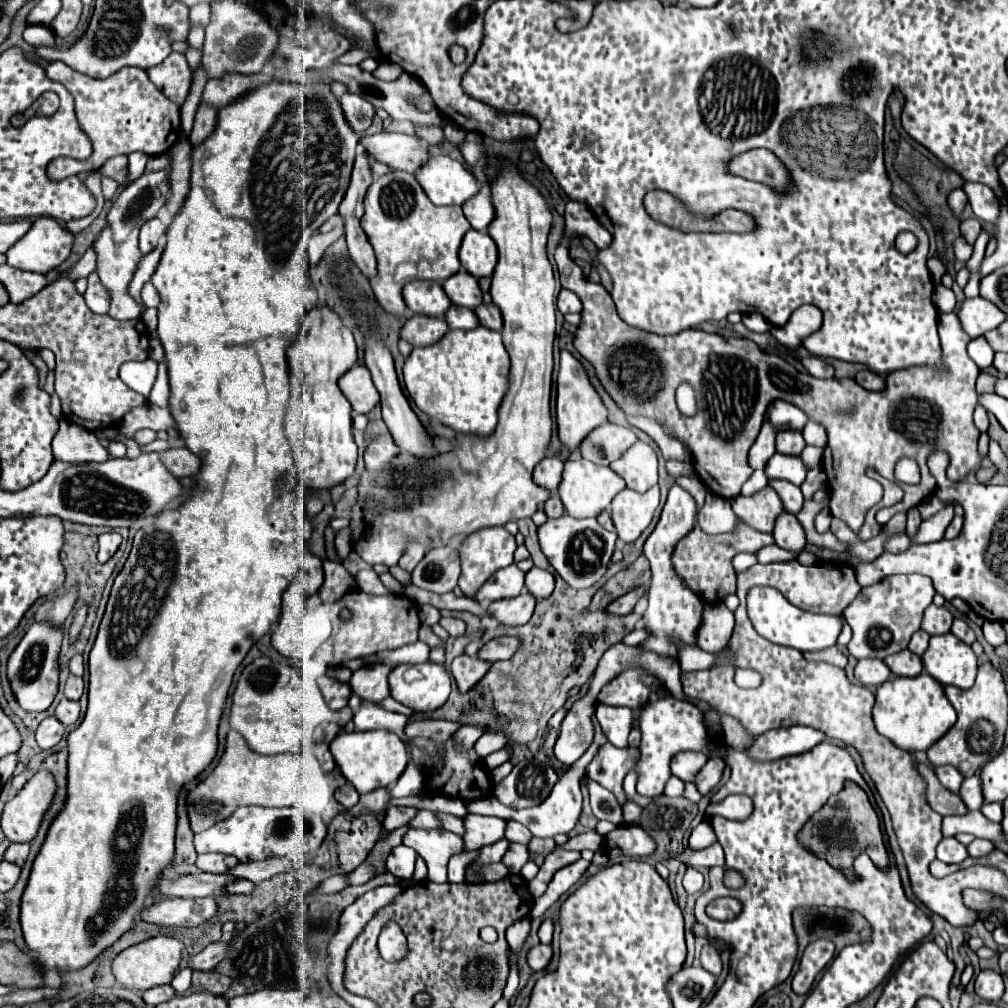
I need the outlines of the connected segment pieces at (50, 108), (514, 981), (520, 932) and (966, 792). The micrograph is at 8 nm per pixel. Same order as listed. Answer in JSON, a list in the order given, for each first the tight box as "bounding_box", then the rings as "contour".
[{"bounding_box":[11,92,59,128],"contour":[[[45,92],[27,110],[15,114],[11,118],[11,124],[15,128],[19,128],[19,126],[23,126],[33,116],[53,116],[57,112],[57,108],[59,108],[59,96],[55,92]]]},{"bounding_box":[503,949,519,1001],"contour":[[[511,949],[509,950],[509,965],[510,965],[509,976],[503,992],[503,997],[507,1001],[511,1000],[512,996],[515,995],[516,990],[519,986],[519,975],[518,970],[515,966],[516,965],[515,956]]]},{"bounding_box":[505,918,529,954],"contour":[[[523,918],[523,920],[519,920],[519,922],[515,922],[515,924],[511,924],[511,926],[507,928],[505,936],[507,936],[509,946],[515,950],[515,954],[519,952],[519,948],[521,948],[521,944],[525,942],[527,934],[529,934],[529,918]]]},{"bounding_box":[959,774,983,810],"contour":[[[977,774],[963,780],[961,790],[959,790],[959,796],[961,796],[961,800],[965,802],[965,806],[967,806],[969,810],[979,810],[979,808],[983,806],[981,782],[979,782],[979,776],[977,776]]]}]

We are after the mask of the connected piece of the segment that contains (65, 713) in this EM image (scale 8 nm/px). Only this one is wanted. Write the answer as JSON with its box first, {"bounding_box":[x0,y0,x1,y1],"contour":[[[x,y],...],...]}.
{"bounding_box":[55,698,79,726],"contour":[[[63,698],[59,704],[57,704],[57,710],[55,710],[55,716],[61,724],[65,726],[71,726],[79,720],[79,702],[71,702],[67,698]]]}

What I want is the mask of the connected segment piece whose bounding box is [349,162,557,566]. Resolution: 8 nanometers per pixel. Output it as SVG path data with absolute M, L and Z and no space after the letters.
M505 162L503 172L491 182L495 220L489 224L489 236L499 248L499 262L493 272L491 296L493 304L501 310L503 316L503 344L511 356L509 368L509 390L499 406L499 424L491 436L473 436L457 434L457 458L455 450L445 454L435 454L431 460L415 460L409 452L401 452L391 462L391 468L379 472L379 488L375 496L383 500L383 516L371 514L369 508L363 508L363 496L371 492L371 472L363 472L357 484L357 502L351 508L351 546L353 550L371 566L385 564L395 566L403 556L411 540L419 542L425 548L445 546L453 536L469 536L487 526L503 526L521 518L529 518L535 510L549 498L549 492L537 486L531 480L535 464L539 464L547 454L547 444L551 440L551 412L549 412L549 394L551 394L551 372L553 372L553 340L555 340L555 278L553 268L547 260L545 244L551 230L553 214L547 208L545 198L535 186L523 180L517 168Z

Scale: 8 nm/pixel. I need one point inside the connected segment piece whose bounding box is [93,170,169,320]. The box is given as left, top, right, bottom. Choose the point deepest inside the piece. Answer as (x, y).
(117, 251)

